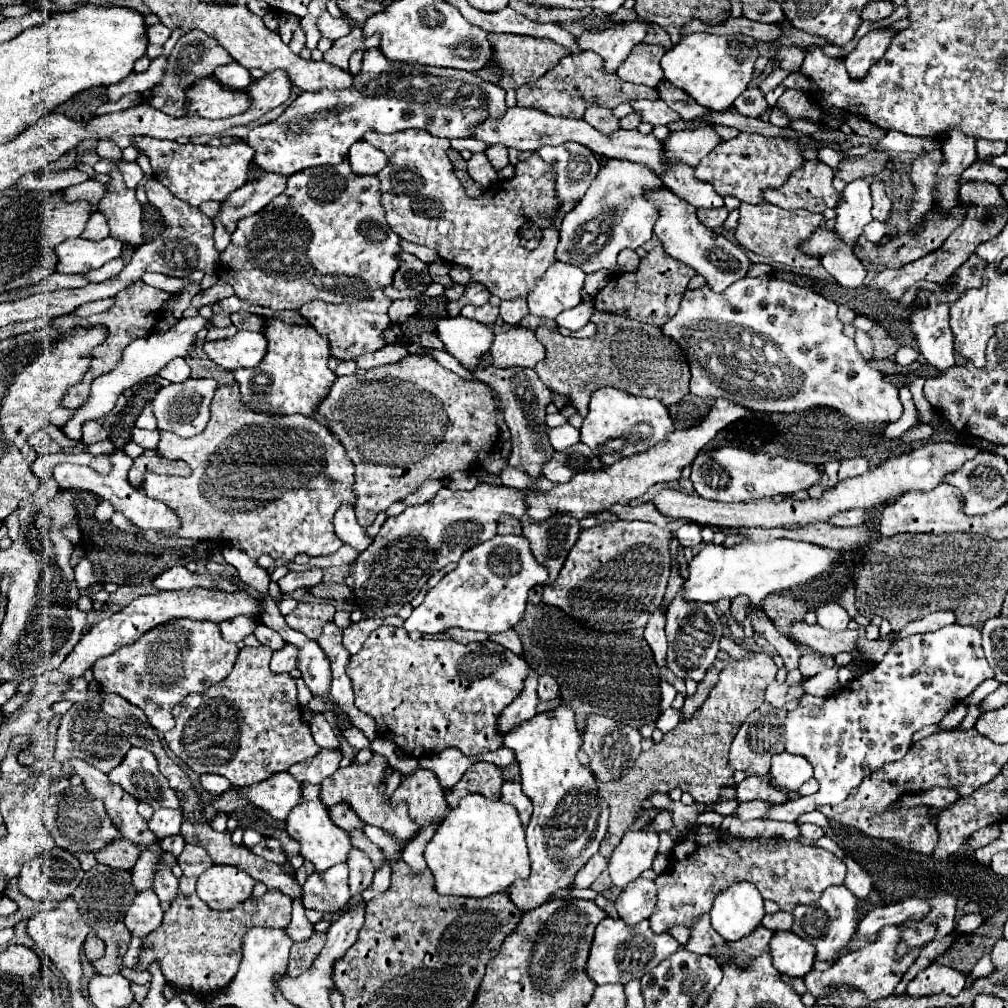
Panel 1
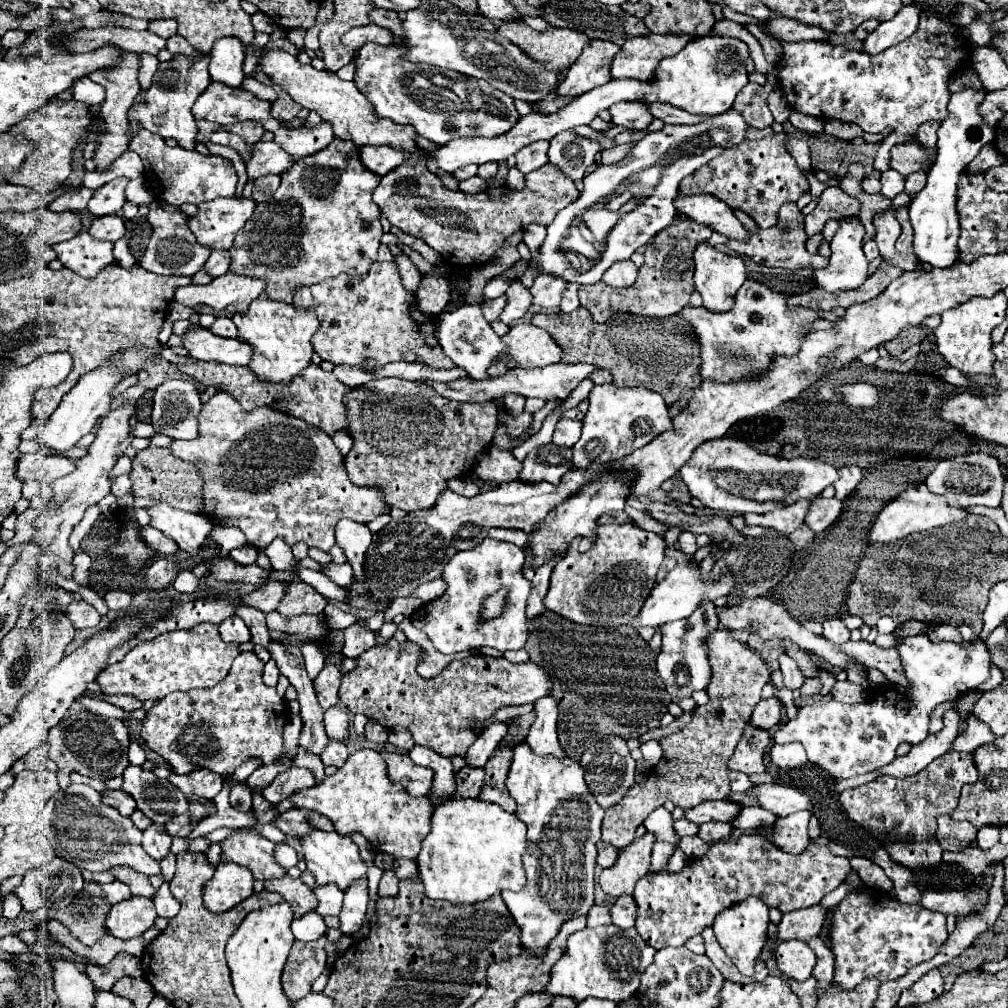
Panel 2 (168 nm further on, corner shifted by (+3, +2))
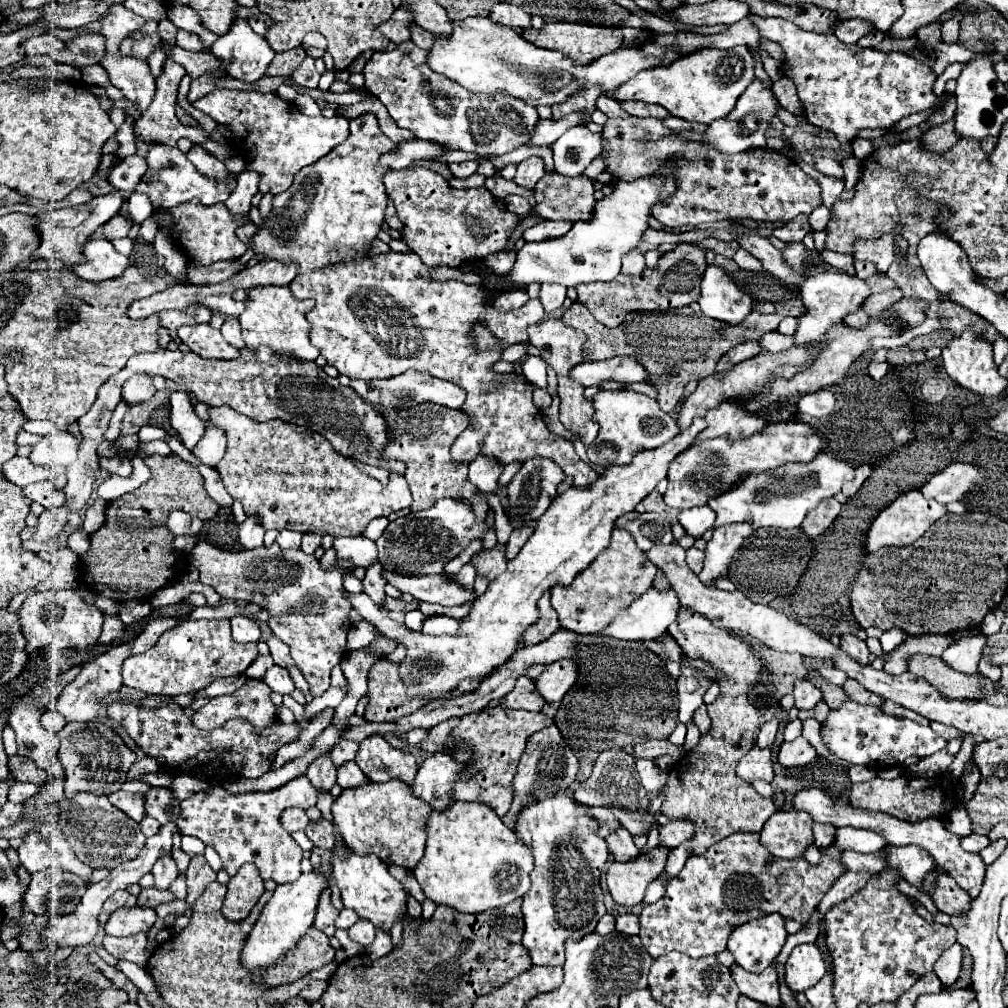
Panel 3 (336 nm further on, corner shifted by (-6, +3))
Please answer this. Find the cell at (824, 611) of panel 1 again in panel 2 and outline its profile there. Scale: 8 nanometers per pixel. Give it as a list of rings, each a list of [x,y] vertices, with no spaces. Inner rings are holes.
[[[832,618],[824,622],[824,636],[834,644],[844,644],[850,640],[850,630],[844,626],[840,618]]]

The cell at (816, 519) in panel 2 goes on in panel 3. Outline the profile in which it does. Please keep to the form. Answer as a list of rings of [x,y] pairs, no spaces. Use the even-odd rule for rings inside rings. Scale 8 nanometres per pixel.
[[[835,497],[823,499],[815,509],[811,509],[803,521],[803,531],[809,537],[817,537],[821,535],[825,529],[829,529],[829,525],[835,521],[835,517],[841,511],[841,503]]]

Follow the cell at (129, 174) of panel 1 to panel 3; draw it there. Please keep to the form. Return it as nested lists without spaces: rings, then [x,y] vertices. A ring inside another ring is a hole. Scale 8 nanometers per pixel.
[[[113,191],[109,195],[99,195],[93,197],[87,205],[79,205],[79,207],[67,207],[67,209],[57,209],[57,211],[49,211],[49,213],[41,213],[39,215],[39,235],[41,235],[41,243],[35,251],[37,257],[41,259],[49,259],[49,261],[63,261],[67,265],[75,265],[83,261],[83,245],[89,239],[89,235],[93,235],[93,231],[107,223],[113,215],[119,213],[121,205],[123,205],[123,195],[119,191]]]

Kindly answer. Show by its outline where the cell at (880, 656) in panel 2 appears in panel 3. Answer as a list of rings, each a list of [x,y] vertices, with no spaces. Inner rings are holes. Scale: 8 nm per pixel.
[[[921,653],[911,655],[907,659],[907,667],[917,677],[925,677],[943,697],[949,697],[949,699],[981,699],[991,695],[993,691],[1007,693],[1007,689],[999,687],[997,683],[989,679],[979,681],[979,677],[983,675],[965,677],[963,673],[955,671],[939,657],[929,657]]]

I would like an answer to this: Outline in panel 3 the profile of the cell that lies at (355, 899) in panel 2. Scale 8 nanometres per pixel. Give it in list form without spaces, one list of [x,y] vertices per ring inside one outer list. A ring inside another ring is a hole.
[[[359,919],[355,925],[351,925],[351,929],[347,929],[351,941],[359,943],[361,947],[369,947],[375,939],[375,925],[367,919]]]

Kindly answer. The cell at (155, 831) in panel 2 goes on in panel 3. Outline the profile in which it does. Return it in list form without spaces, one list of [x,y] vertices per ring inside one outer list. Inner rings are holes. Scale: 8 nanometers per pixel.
[[[161,855],[157,859],[157,863],[153,865],[151,873],[155,875],[155,887],[157,889],[167,889],[169,883],[179,875],[179,869],[177,869],[177,863],[171,855],[167,855],[167,857]]]

